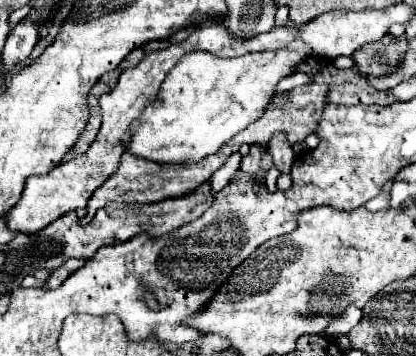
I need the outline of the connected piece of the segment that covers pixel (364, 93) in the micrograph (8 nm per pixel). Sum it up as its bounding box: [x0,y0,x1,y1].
[314,67,396,105]

